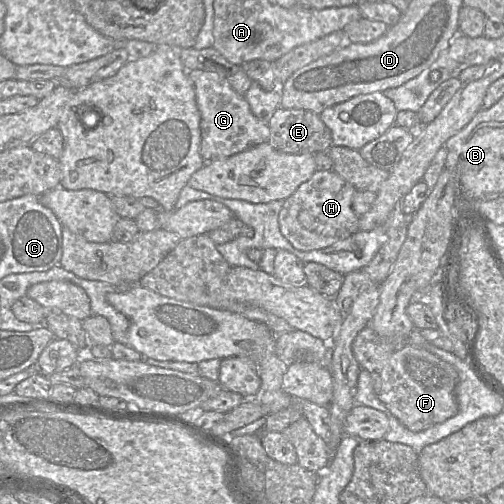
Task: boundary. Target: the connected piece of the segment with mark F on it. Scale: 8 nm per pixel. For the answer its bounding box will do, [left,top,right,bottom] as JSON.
[352,325,458,432]

